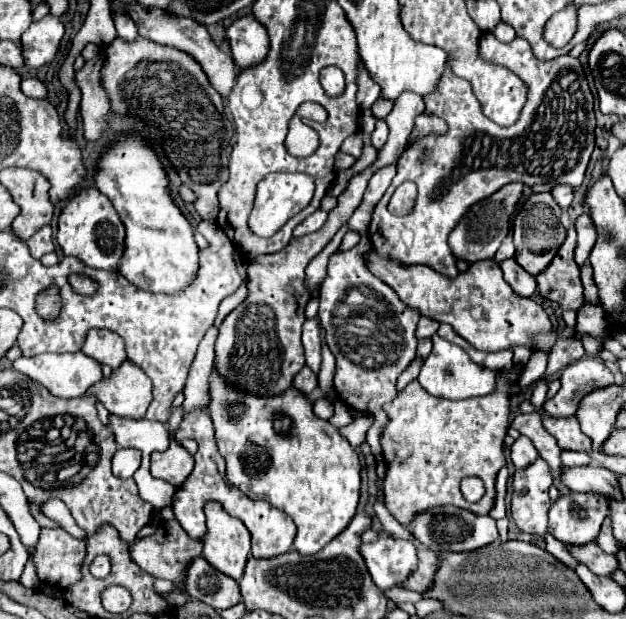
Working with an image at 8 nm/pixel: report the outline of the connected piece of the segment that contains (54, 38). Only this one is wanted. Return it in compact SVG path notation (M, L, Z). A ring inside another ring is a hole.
M45 16L43 20L31 24L21 36L21 54L25 58L25 66L39 68L49 64L57 54L63 32L63 24L55 16Z

